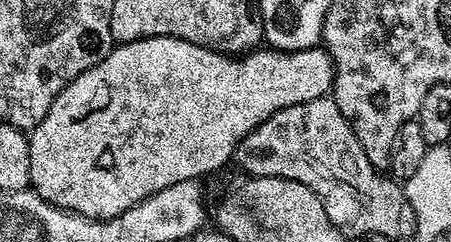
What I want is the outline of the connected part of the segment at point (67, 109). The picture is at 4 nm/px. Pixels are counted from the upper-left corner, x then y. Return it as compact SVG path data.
M145 37L139 41L127 41L111 49L109 55L100 63L96 63L88 71L84 71L48 107L48 115L39 125L34 126L29 134L30 143L30 185L33 192L39 193L50 205L58 209L68 209L82 217L96 221L107 221L128 211L138 202L148 199L153 193L164 191L164 187L172 187L172 183L192 181L205 178L205 173L214 173L226 160L233 158L241 141L254 131L258 125L264 124L268 118L284 108L296 104L320 100L334 88L334 60L325 48L299 49L297 51L279 51L273 47L261 47L255 53L247 55L243 61L234 57L225 57L222 51L196 43L188 43L179 37Z

